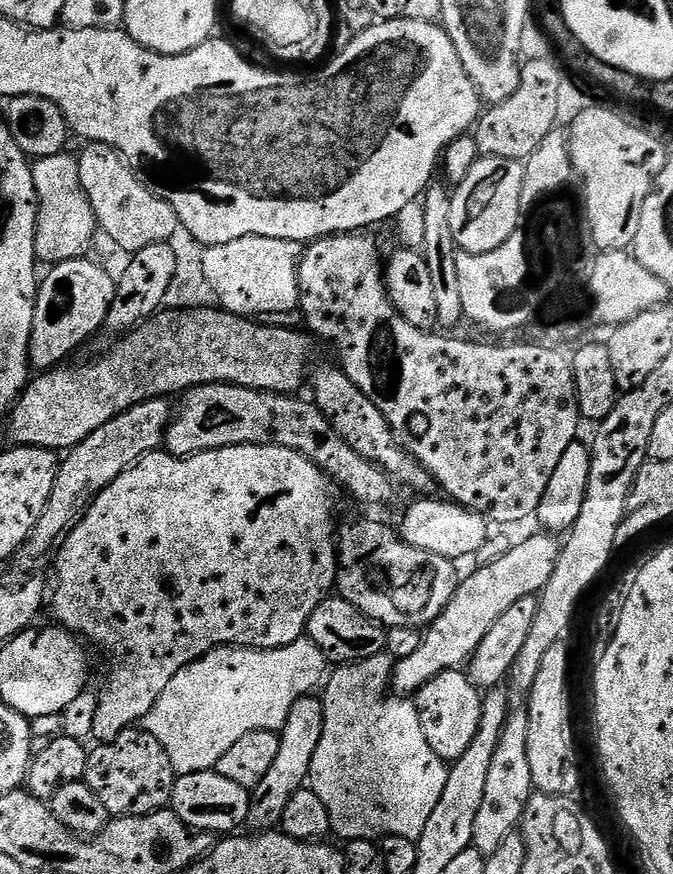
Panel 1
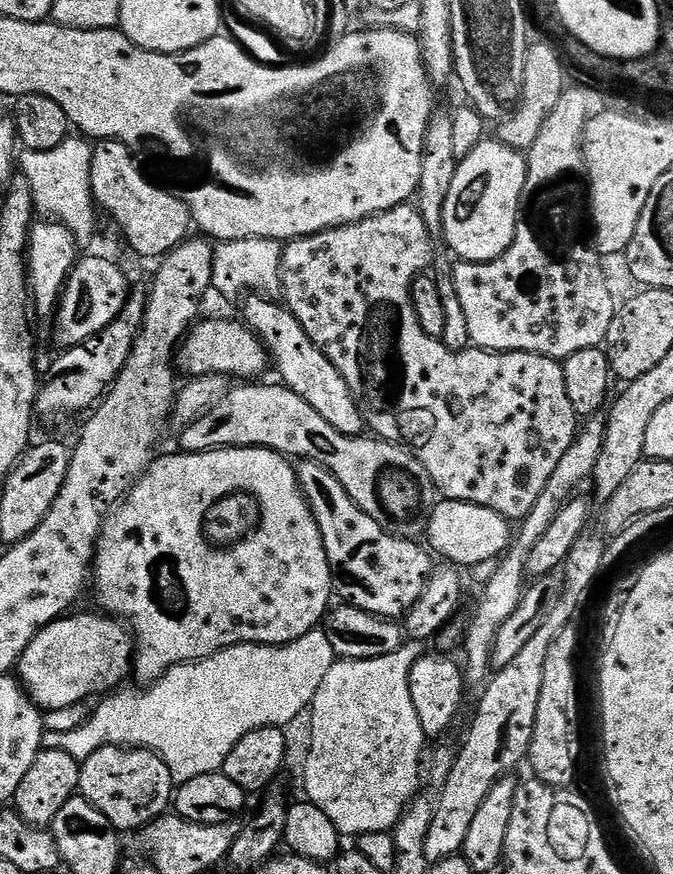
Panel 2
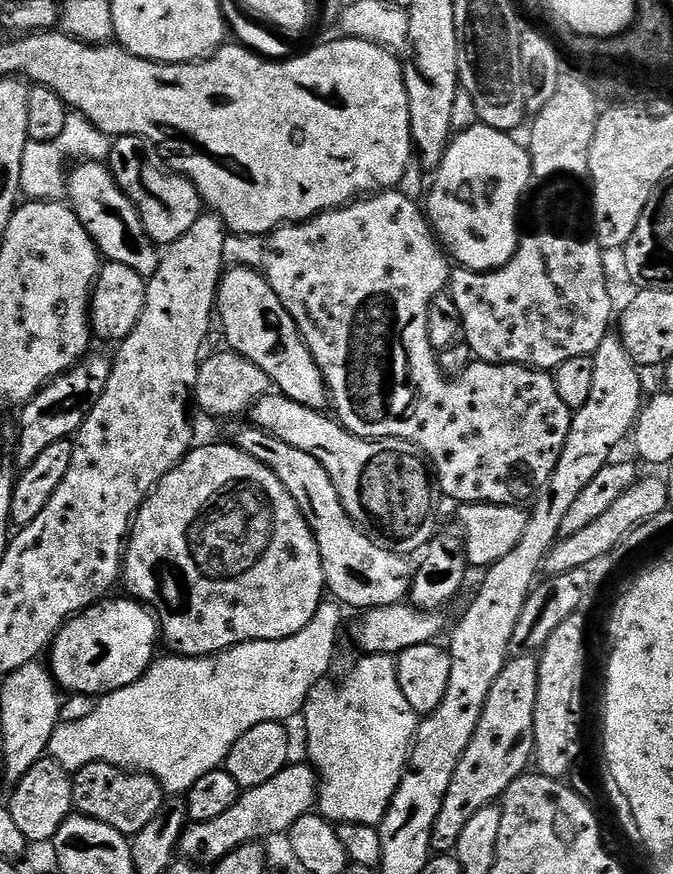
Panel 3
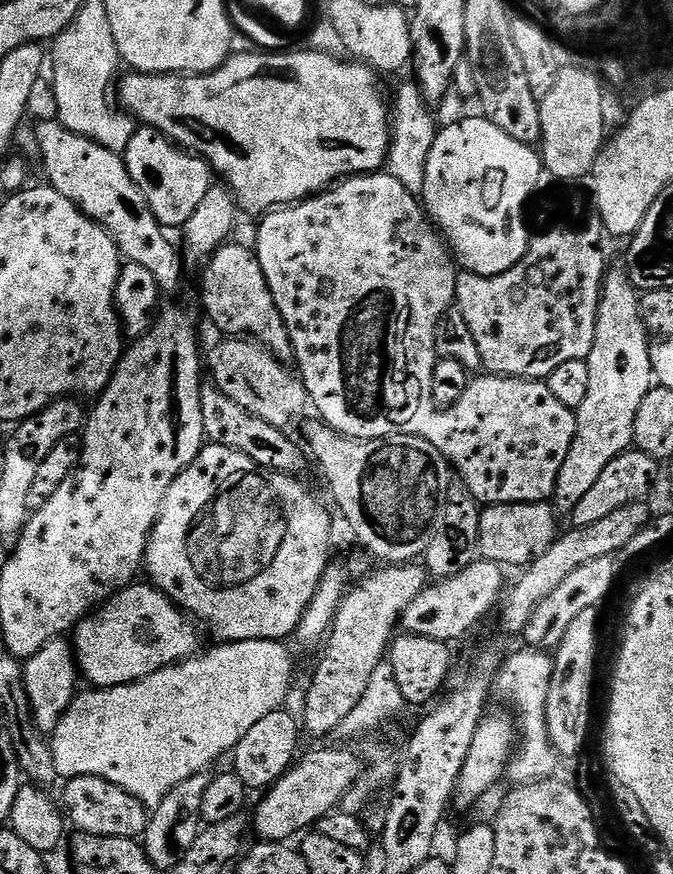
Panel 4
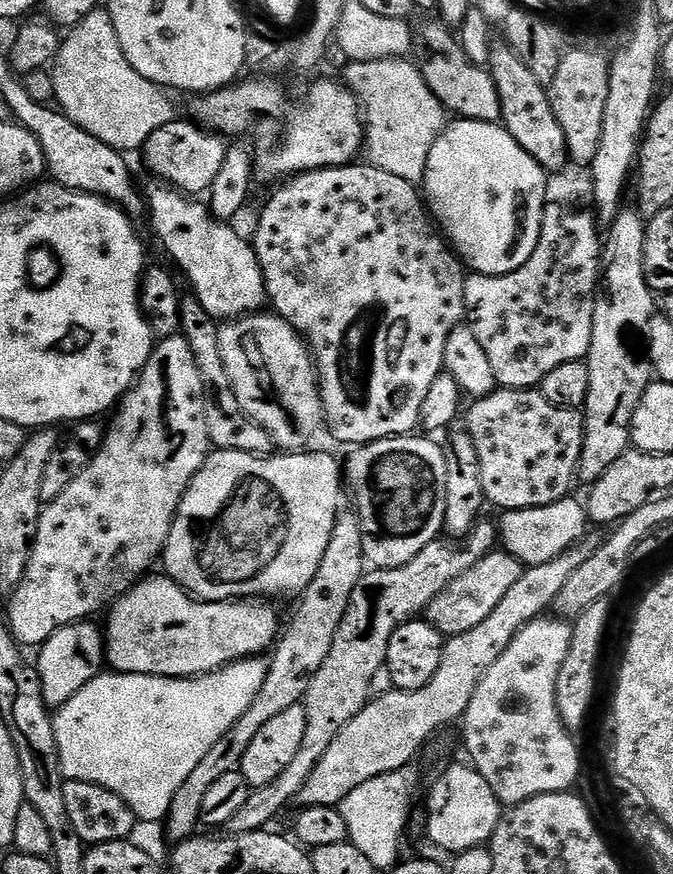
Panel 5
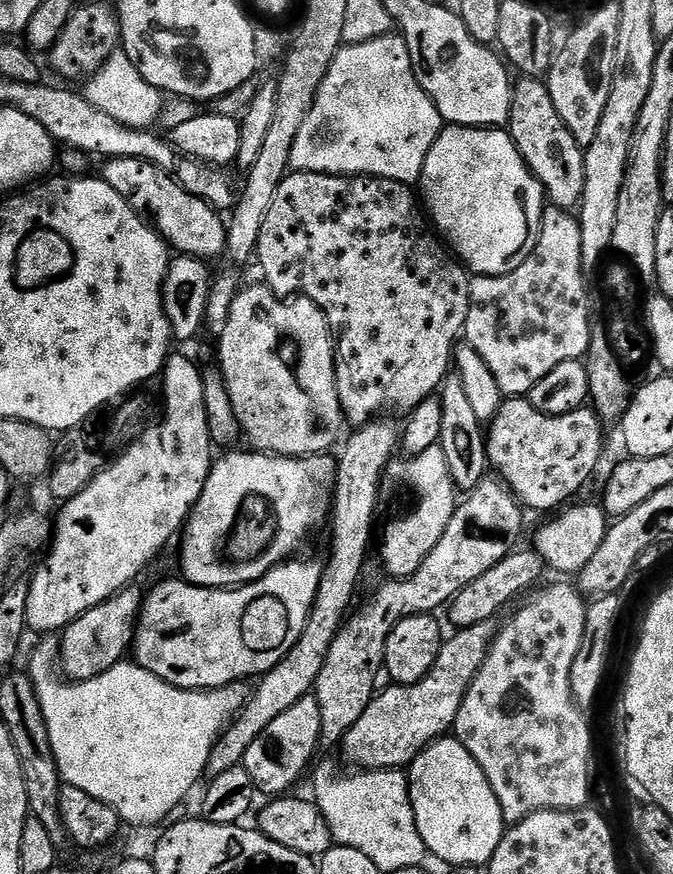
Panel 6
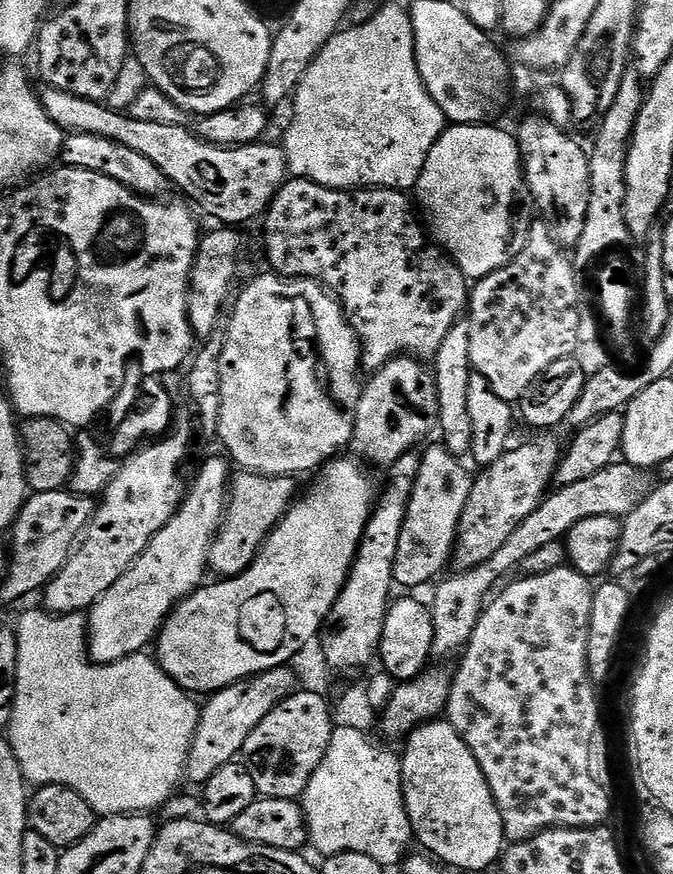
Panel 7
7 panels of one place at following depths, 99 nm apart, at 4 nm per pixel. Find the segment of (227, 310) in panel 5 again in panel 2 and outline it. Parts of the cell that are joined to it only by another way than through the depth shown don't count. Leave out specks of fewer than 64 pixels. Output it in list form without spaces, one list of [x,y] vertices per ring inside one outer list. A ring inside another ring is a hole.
[[[264,294],[249,295],[243,301],[242,320],[267,348],[274,372],[276,368],[277,374],[281,376],[277,377],[285,388],[294,390],[298,398],[310,402],[310,406],[314,406],[314,410],[318,410],[318,414],[322,414],[322,418],[326,418],[326,422],[330,422],[334,430],[342,430],[342,434],[347,436],[361,435],[366,428],[366,416],[361,405],[352,397],[350,386],[346,386],[346,378],[338,374],[338,366],[330,362],[324,350],[313,344],[292,311],[283,303],[275,304],[272,300],[275,299]]]

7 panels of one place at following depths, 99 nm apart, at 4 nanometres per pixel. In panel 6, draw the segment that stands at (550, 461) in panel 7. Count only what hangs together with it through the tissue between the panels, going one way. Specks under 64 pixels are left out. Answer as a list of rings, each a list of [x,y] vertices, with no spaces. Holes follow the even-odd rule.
[[[486,478],[474,491],[467,493],[466,498],[457,503],[454,518],[450,518],[450,526],[446,526],[446,534],[442,534],[442,538],[438,538],[438,546],[426,556],[422,566],[408,577],[386,581],[388,583],[382,585],[362,608],[357,607],[345,619],[343,628],[334,638],[334,642],[326,654],[326,662],[322,662],[322,670],[318,674],[314,689],[318,702],[318,714],[322,716],[321,749],[332,748],[335,744],[337,747],[350,730],[350,726],[354,726],[354,722],[358,722],[358,718],[362,718],[362,710],[366,710],[366,706],[370,706],[372,697],[378,691],[376,675],[381,675],[384,666],[386,642],[397,622],[405,620],[408,616],[429,615],[438,611],[436,609],[440,607],[443,609],[445,606],[451,605],[452,599],[462,590],[466,590],[466,586],[470,586],[470,582],[482,578],[482,574],[486,574],[486,570],[494,570],[494,566],[498,566],[498,562],[502,562],[502,558],[509,556],[521,543],[520,531],[524,528],[524,515],[526,515],[525,509],[503,480]]]

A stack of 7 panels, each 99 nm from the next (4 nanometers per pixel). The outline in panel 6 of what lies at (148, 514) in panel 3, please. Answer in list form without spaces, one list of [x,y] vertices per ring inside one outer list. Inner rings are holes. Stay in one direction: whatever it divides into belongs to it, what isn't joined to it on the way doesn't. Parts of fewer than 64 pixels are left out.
[[[255,450],[248,452],[232,452],[229,456],[224,456],[213,463],[210,474],[206,478],[206,486],[198,498],[198,502],[192,508],[192,513],[188,515],[188,522],[182,529],[182,539],[180,544],[180,568],[183,579],[189,584],[196,584],[199,588],[239,588],[243,585],[262,579],[270,569],[276,568],[291,560],[297,555],[296,552],[304,544],[304,539],[319,526],[320,523],[329,519],[332,511],[332,497],[336,490],[336,460],[328,454],[319,456],[273,456]]]

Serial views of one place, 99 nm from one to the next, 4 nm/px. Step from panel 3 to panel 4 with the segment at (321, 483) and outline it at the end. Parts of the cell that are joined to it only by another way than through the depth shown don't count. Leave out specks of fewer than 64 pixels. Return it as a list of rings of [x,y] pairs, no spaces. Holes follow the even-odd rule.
[[[211,382],[201,383],[200,405],[202,406],[202,426],[204,427],[207,443],[238,450],[242,454],[250,457],[260,468],[266,468],[273,472],[300,474],[296,472],[303,470],[305,449],[303,447],[300,449],[299,446],[288,437],[289,433],[285,431],[285,429],[275,428],[274,426],[270,426],[270,422],[262,422],[262,418],[251,416],[245,408],[238,406],[238,402],[234,402],[226,394],[222,394],[217,384]]]

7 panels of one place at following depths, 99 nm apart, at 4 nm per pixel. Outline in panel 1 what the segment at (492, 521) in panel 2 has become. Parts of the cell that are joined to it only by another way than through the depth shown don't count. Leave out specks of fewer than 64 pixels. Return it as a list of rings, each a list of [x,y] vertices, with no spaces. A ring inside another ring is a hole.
[[[416,498],[405,510],[404,521],[398,524],[398,535],[405,544],[418,550],[426,550],[430,554],[438,554],[453,562],[460,562],[463,556],[474,555],[487,542],[490,524],[484,517],[447,498],[428,499],[432,498]]]

